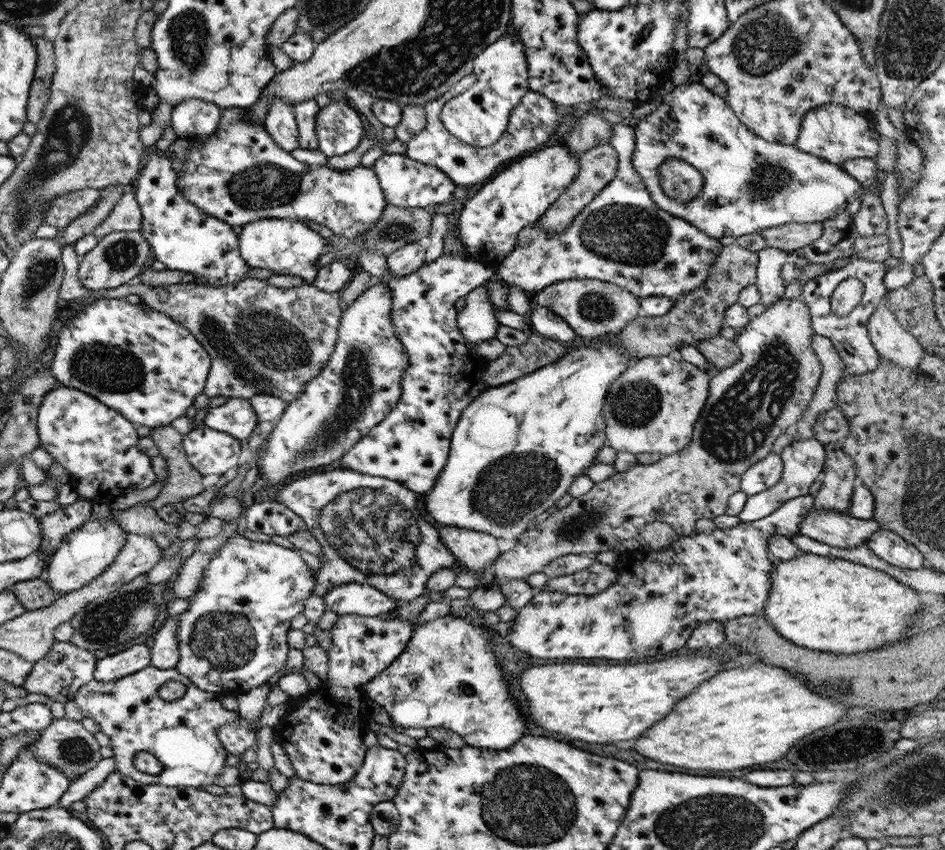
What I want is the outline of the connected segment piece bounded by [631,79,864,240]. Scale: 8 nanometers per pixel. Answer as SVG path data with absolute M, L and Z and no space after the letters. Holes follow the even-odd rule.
M697 79L667 91L657 108L645 118L641 118L633 128L635 151L631 157L631 165L641 178L651 200L661 210L682 218L715 240L721 237L737 238L787 223L821 223L846 210L848 201L851 198L860 199L864 192L862 186L847 172L821 160L822 158L799 151L793 145L765 142L763 138L757 137L757 134L751 133L751 130L747 130L747 127L729 112L721 98ZM670 158L689 164L702 176L701 190L689 202L665 197L659 189L657 169Z

